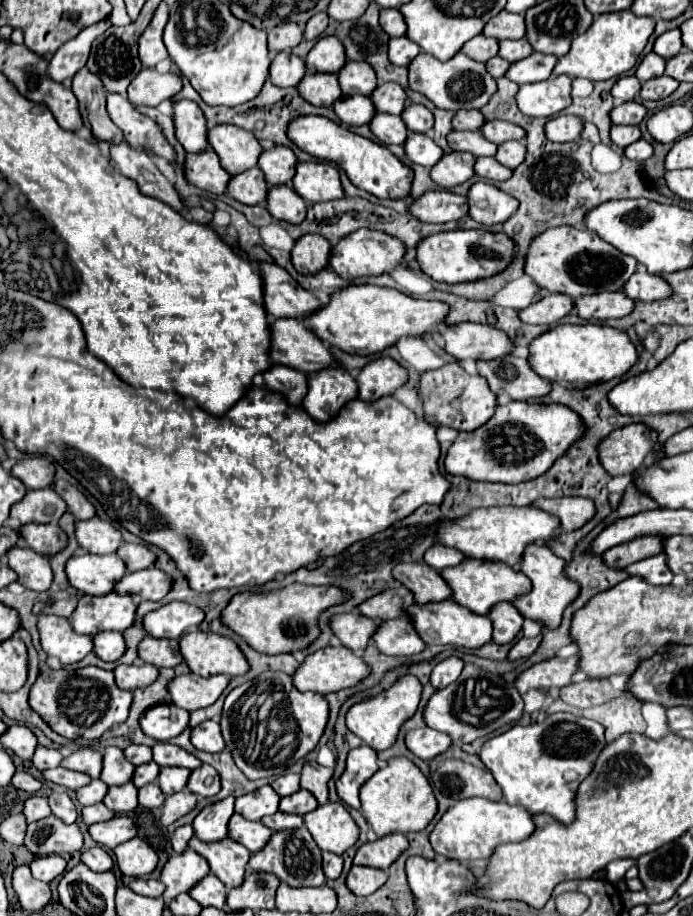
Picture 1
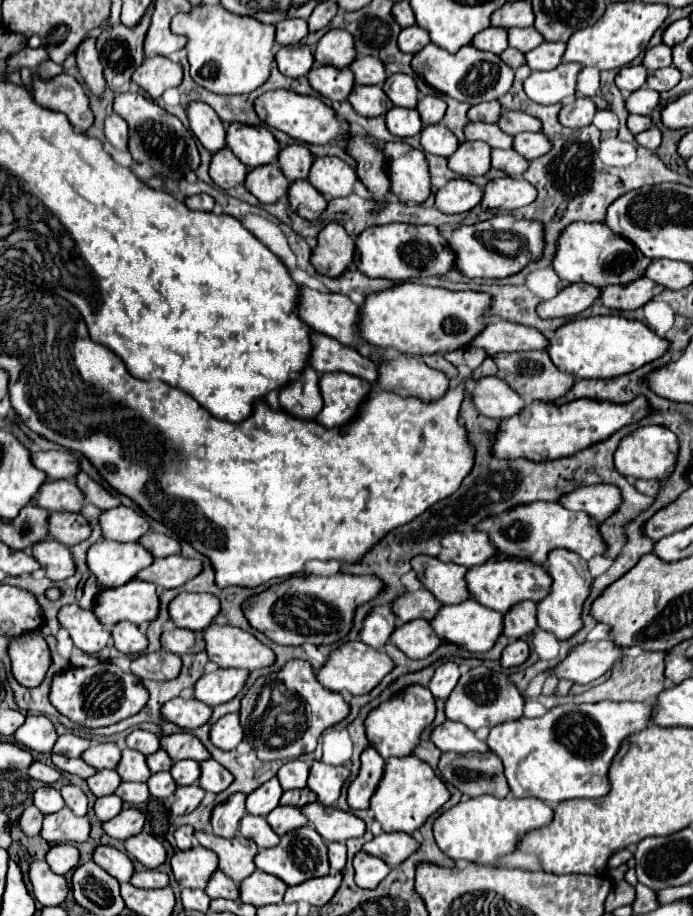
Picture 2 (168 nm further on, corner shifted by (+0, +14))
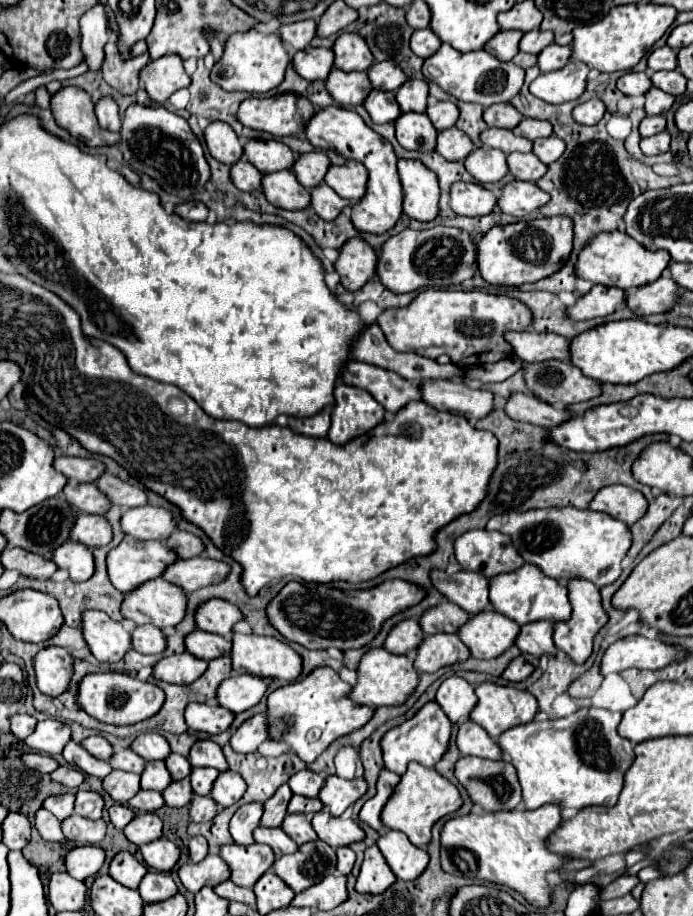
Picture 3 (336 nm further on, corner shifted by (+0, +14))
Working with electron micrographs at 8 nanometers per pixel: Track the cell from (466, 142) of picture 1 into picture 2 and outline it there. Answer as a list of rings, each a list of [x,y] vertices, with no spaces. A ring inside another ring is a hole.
[[[468,122],[464,126],[464,136],[466,140],[482,140],[490,144],[492,148],[510,148],[512,146],[512,136],[502,132],[498,124],[488,124],[488,122]]]

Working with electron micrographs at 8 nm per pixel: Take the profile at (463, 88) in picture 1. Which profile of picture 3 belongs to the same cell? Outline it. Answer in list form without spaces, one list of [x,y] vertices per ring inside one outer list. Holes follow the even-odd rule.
[[[442,44],[440,52],[436,52],[436,56],[430,56],[424,62],[422,68],[424,76],[434,80],[436,84],[440,84],[440,88],[444,92],[448,92],[450,96],[462,100],[462,102],[476,102],[482,104],[484,108],[492,106],[494,102],[510,102],[522,88],[524,84],[524,68],[512,64],[512,62],[500,62],[496,56],[492,56],[490,52],[484,50],[476,50],[476,52],[458,52],[454,50],[450,44]],[[428,66],[434,66],[440,70],[440,76],[430,76],[430,72],[426,70]]]

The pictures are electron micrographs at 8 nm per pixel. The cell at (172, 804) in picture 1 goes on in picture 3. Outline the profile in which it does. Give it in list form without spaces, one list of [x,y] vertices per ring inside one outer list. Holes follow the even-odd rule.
[[[194,796],[190,804],[192,822],[210,822],[218,814],[216,802],[210,796]]]

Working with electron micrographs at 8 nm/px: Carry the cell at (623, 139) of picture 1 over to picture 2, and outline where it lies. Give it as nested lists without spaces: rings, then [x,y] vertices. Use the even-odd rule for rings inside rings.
[[[630,114],[628,120],[626,120],[626,126],[632,134],[638,134],[638,132],[644,132],[652,126],[650,122],[650,116],[640,116],[640,114]]]

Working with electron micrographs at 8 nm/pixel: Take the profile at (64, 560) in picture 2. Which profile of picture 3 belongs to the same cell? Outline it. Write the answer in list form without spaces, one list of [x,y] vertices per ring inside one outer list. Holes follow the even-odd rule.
[[[68,542],[56,548],[54,562],[58,564],[58,568],[68,570],[74,582],[86,582],[96,570],[92,550],[80,542]]]

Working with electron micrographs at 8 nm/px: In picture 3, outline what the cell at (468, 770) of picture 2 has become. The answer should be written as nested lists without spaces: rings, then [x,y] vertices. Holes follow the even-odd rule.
[[[462,756],[456,764],[456,778],[468,790],[470,798],[480,804],[486,812],[498,810],[514,810],[522,802],[522,788],[516,776],[516,768],[508,760],[486,760],[476,756]]]

